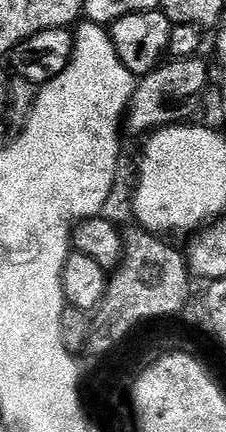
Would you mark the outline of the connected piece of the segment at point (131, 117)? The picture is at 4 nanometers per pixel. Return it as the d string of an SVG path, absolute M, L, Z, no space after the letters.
M200 55L191 58L170 59L160 64L151 74L140 77L137 91L129 103L128 113L123 121L124 127L133 136L148 137L160 128L169 128L172 124L183 124L194 119L201 108L201 99L209 88L209 64L201 60Z

